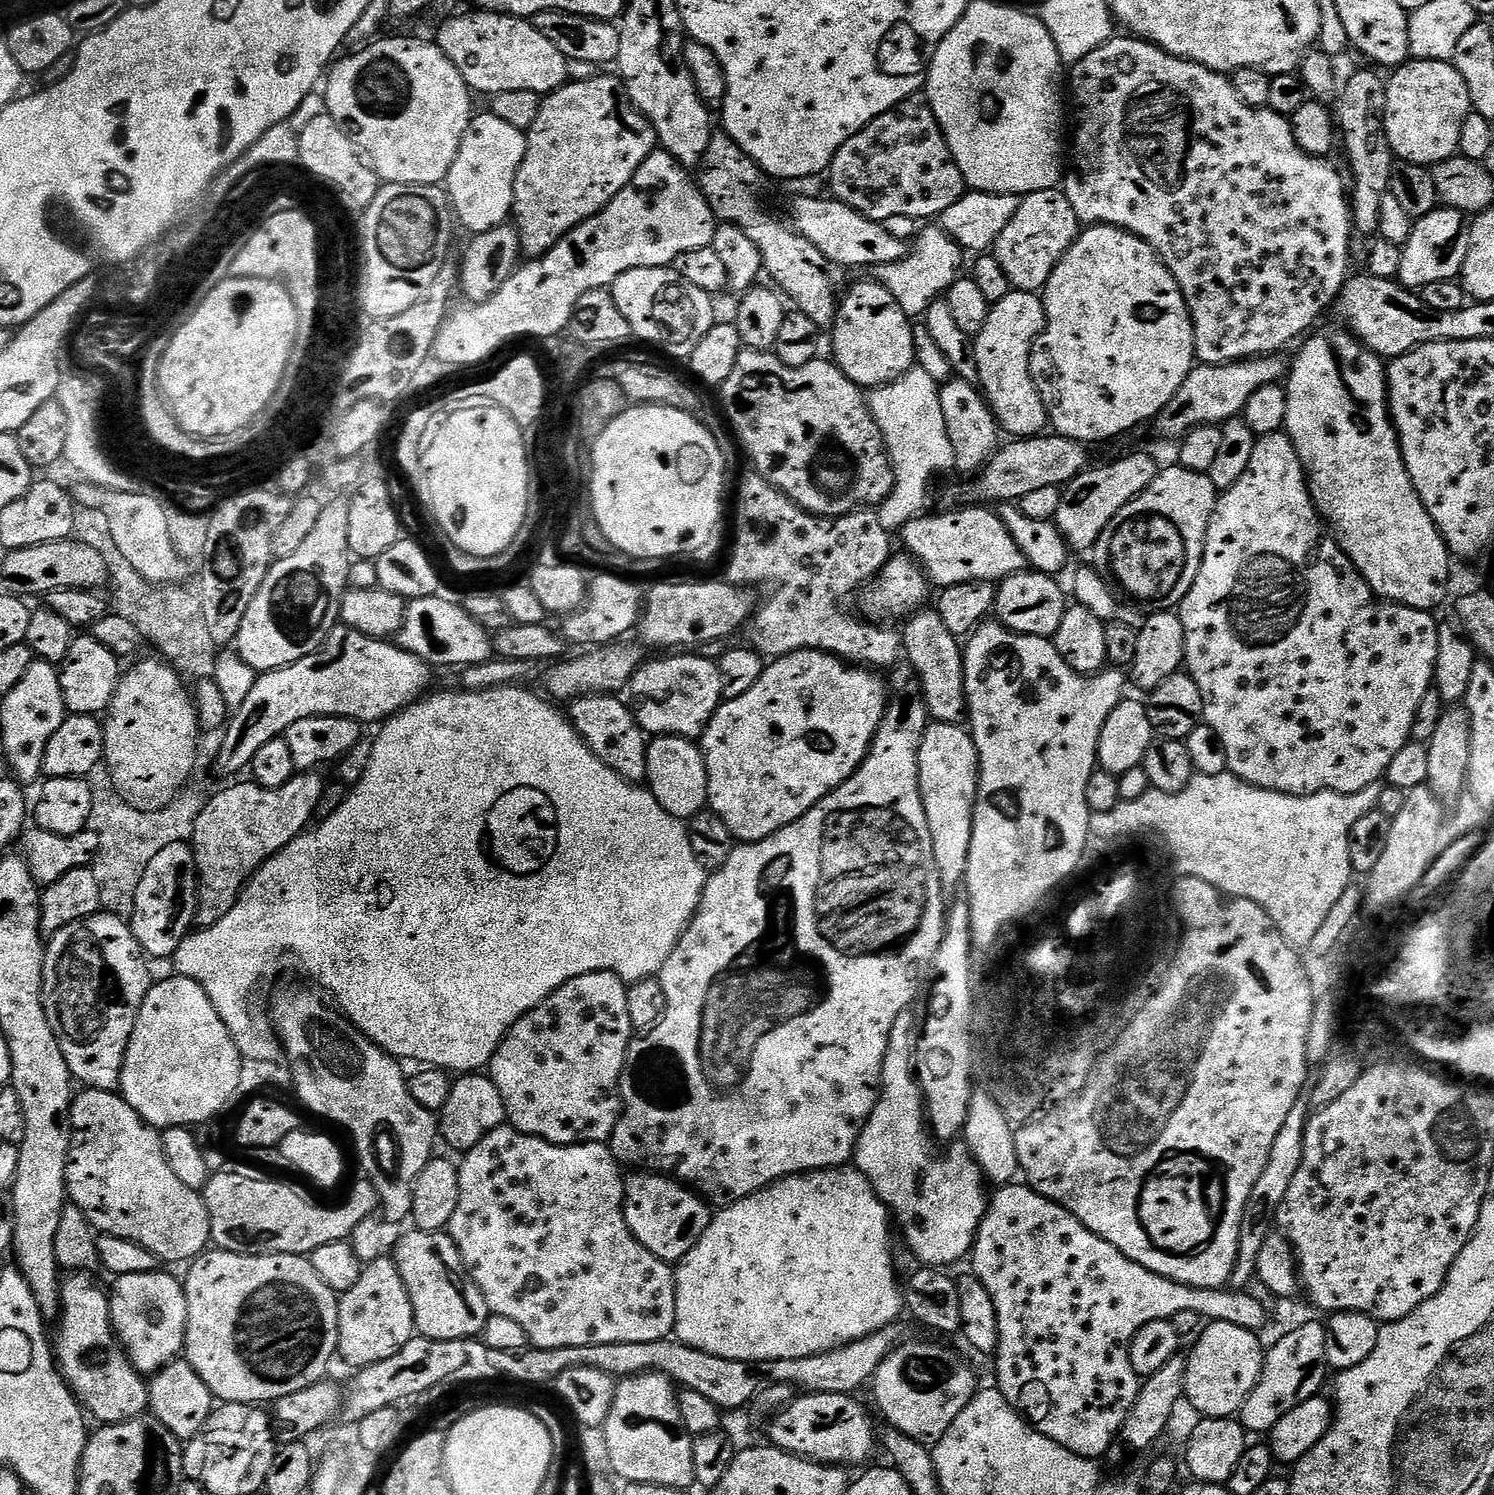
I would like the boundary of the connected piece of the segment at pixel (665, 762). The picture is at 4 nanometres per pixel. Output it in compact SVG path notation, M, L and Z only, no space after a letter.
M657 736L648 745L648 779L646 787L674 818L685 822L705 811L708 803L708 779L704 754L699 743L686 736Z

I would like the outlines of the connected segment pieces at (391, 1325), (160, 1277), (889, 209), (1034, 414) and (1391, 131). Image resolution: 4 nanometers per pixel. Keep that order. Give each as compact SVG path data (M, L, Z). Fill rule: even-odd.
M385 1258L365 1267L362 1278L349 1292L339 1297L340 1313L338 1314L338 1356L352 1367L359 1370L370 1366L374 1362L382 1362L382 1358L390 1358L398 1354L406 1342L410 1342L416 1332L414 1310L410 1306L410 1294L406 1294L406 1286L396 1269L396 1261Z
M163 1270L154 1272L139 1272L115 1277L116 1285L110 1288L110 1303L112 1306L112 1329L120 1337L120 1344L127 1352L130 1362L141 1374L155 1374L164 1368L171 1360L177 1359L183 1353L186 1338L186 1322L188 1307L184 1285L179 1279L167 1276Z
M917 94L909 100L903 100L886 114L874 118L850 142L846 142L834 154L832 166L826 173L827 179L832 179L831 195L846 206L858 210L871 220L883 221L886 218L914 218L917 222L928 222L931 218L939 218L958 198L962 198L966 191L964 175L950 150L940 128L934 110L928 105L927 95Z
M1014 290L1010 294L1006 294L1006 298L1002 298L1002 302L992 305L990 314L986 318L986 326L982 326L982 330L974 338L978 354L979 387L987 399L988 407L996 416L996 423L1007 435L1009 432L1009 437L1012 438L1038 436L1049 427L1048 411L1034 386L1030 370L1032 347L1037 338L1044 333L1044 323L1047 320L1044 313L1044 301L1037 293Z
M1414 60L1401 64L1391 73L1392 81L1387 81L1386 114L1384 125L1388 141L1392 147L1393 157L1406 164L1423 164L1435 166L1451 156L1457 155L1462 134L1462 122L1466 122L1472 103L1466 90L1466 82L1462 82L1462 74L1458 74L1455 64L1446 60Z

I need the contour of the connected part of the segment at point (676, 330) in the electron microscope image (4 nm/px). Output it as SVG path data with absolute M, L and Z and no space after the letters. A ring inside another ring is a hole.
M675 267L639 268L626 270L610 285L614 306L622 310L622 318L630 322L630 330L638 341L657 344L668 356L690 358L694 346L706 338L706 330L717 323L713 297L706 290L698 290L694 282L686 282Z

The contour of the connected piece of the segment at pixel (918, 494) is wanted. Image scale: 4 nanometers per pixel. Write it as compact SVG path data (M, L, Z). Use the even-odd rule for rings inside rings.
M913 366L893 384L875 389L867 402L884 439L888 459L892 461L892 473L896 476L892 495L879 505L880 521L889 534L896 534L912 519L929 511L928 487L939 472L951 473L955 469L956 455L954 446L950 446L950 434L946 434L946 418L942 418L940 385L926 374L926 370Z

